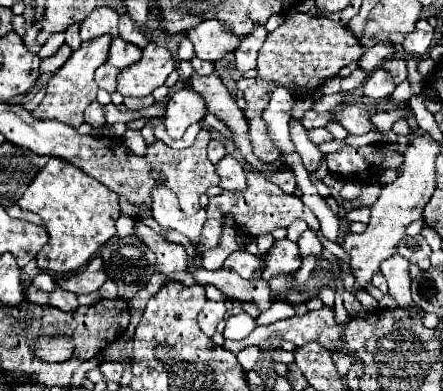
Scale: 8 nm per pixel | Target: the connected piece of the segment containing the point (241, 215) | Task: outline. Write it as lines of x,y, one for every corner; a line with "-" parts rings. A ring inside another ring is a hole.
248,172
246,178
248,178
248,190
242,190
242,192
224,190
220,196
210,198
210,206
206,208
208,218
206,218
204,232
202,232
204,240
200,244
202,252
206,252
206,250
210,250
218,244
218,240
220,240
220,222
222,222
222,216
226,212
232,212
236,216
236,228
238,228
238,232
242,232
246,236
248,234
250,236
266,234
266,232
272,232
276,228
288,228
294,220
304,220
304,222
308,222
308,226
312,230
320,230
318,218
314,216
314,212
310,208
304,206
304,202
298,196
286,194
276,184
268,182
262,172

